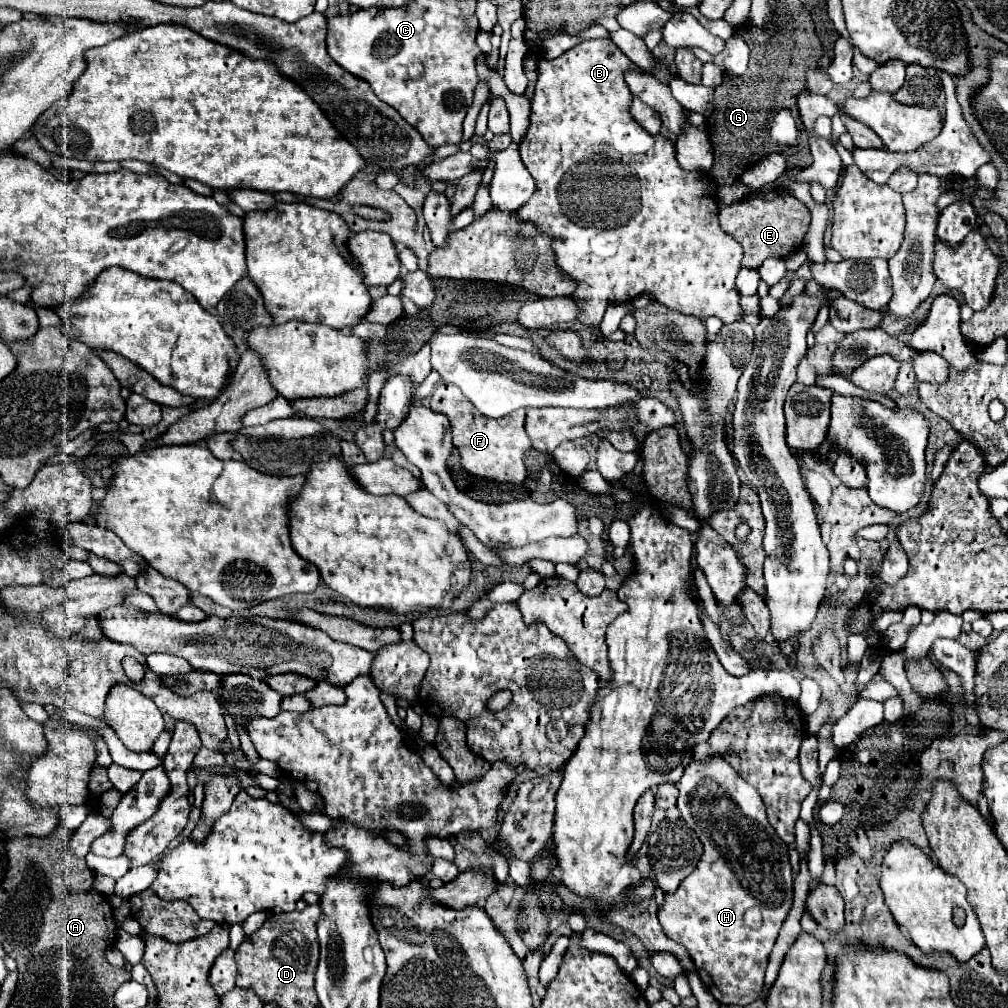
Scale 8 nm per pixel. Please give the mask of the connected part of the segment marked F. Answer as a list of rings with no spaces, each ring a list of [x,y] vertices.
[[[441,383],[433,391],[431,409],[449,417],[453,445],[459,449],[461,465],[471,475],[499,483],[523,483],[523,479],[527,477],[523,457],[525,451],[531,447],[531,441],[523,429],[525,409],[513,411],[501,419],[489,419],[485,415],[479,415],[475,405],[455,385],[447,385],[447,383]]]

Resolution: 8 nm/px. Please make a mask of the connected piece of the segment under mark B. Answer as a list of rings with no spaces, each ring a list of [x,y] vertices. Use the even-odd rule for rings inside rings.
[[[591,39],[591,41],[581,41],[579,45],[575,45],[573,49],[565,51],[561,57],[557,59],[539,59],[539,77],[537,77],[537,85],[535,85],[535,97],[531,101],[531,125],[523,137],[523,141],[519,143],[519,151],[521,151],[521,159],[525,163],[525,167],[529,169],[529,173],[533,175],[533,179],[537,181],[537,191],[533,193],[533,197],[517,211],[519,219],[529,219],[537,225],[539,231],[547,233],[553,237],[553,251],[557,255],[557,265],[571,277],[575,277],[579,281],[579,287],[575,289],[573,297],[577,295],[579,299],[585,299],[589,303],[585,305],[585,311],[581,313],[579,321],[589,325],[591,319],[597,317],[601,305],[609,305],[609,303],[625,303],[629,299],[635,299],[643,293],[653,295],[661,305],[675,309],[679,313],[685,315],[695,315],[699,319],[707,319],[711,315],[719,317],[723,323],[733,323],[743,319],[745,311],[739,305],[739,291],[735,287],[735,279],[737,273],[741,269],[741,259],[743,259],[743,249],[741,245],[727,235],[721,227],[719,227],[719,207],[715,201],[715,181],[709,173],[689,173],[683,171],[675,159],[675,143],[669,141],[663,135],[647,135],[647,131],[643,131],[643,127],[639,127],[639,123],[635,123],[635,119],[631,119],[631,91],[623,79],[623,71],[631,71],[637,65],[617,47],[613,45],[613,41],[605,41],[605,39]]]

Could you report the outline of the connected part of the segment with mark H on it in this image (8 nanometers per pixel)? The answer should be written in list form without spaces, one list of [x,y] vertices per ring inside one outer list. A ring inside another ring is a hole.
[[[721,757],[693,761],[677,789],[677,807],[683,821],[703,841],[703,855],[679,889],[665,895],[657,913],[659,923],[669,939],[689,951],[717,1003],[749,1005],[763,991],[767,959],[793,901],[787,845],[767,823],[755,787],[747,785]],[[747,889],[757,889],[757,899]]]

